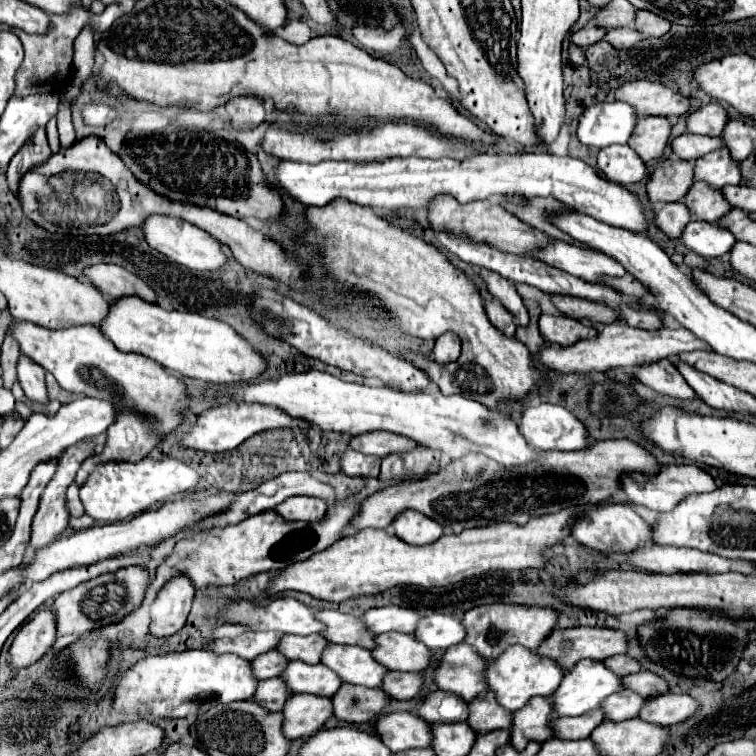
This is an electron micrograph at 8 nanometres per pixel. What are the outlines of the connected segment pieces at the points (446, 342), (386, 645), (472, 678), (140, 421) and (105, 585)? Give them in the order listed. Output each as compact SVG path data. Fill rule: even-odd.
M445 332L435 340L435 348L433 348L435 362L439 362L439 364L453 362L459 358L459 354L461 354L461 340L457 334Z
M387 632L377 636L377 648L371 656L379 660L387 670L397 672L421 672L429 666L429 650L425 644L417 642L411 634Z
M465 642L447 648L435 668L435 684L443 692L451 692L469 702L479 692L487 690L483 670L487 662Z
M13 320L9 330L19 342L21 352L51 372L63 390L105 400L117 410L117 420L107 428L105 450L101 455L87 458L79 468L75 477L79 486L100 461L139 462L183 424L189 400L183 378L171 374L147 356L117 350L97 326L47 330L31 322Z
M125 566L111 574L101 574L91 578L73 590L67 590L55 598L57 610L57 636L83 634L85 630L99 628L105 624L115 624L137 610L143 602L145 588L149 586L149 570L145 566Z

